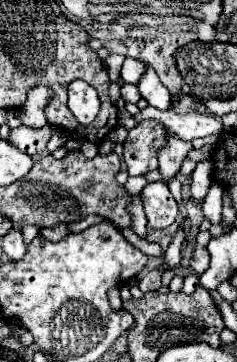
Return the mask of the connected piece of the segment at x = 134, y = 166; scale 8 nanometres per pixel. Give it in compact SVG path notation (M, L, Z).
M140 121L138 127L128 131L124 141L124 163L128 175L144 175L156 169L156 149L164 145L166 129L158 121Z

